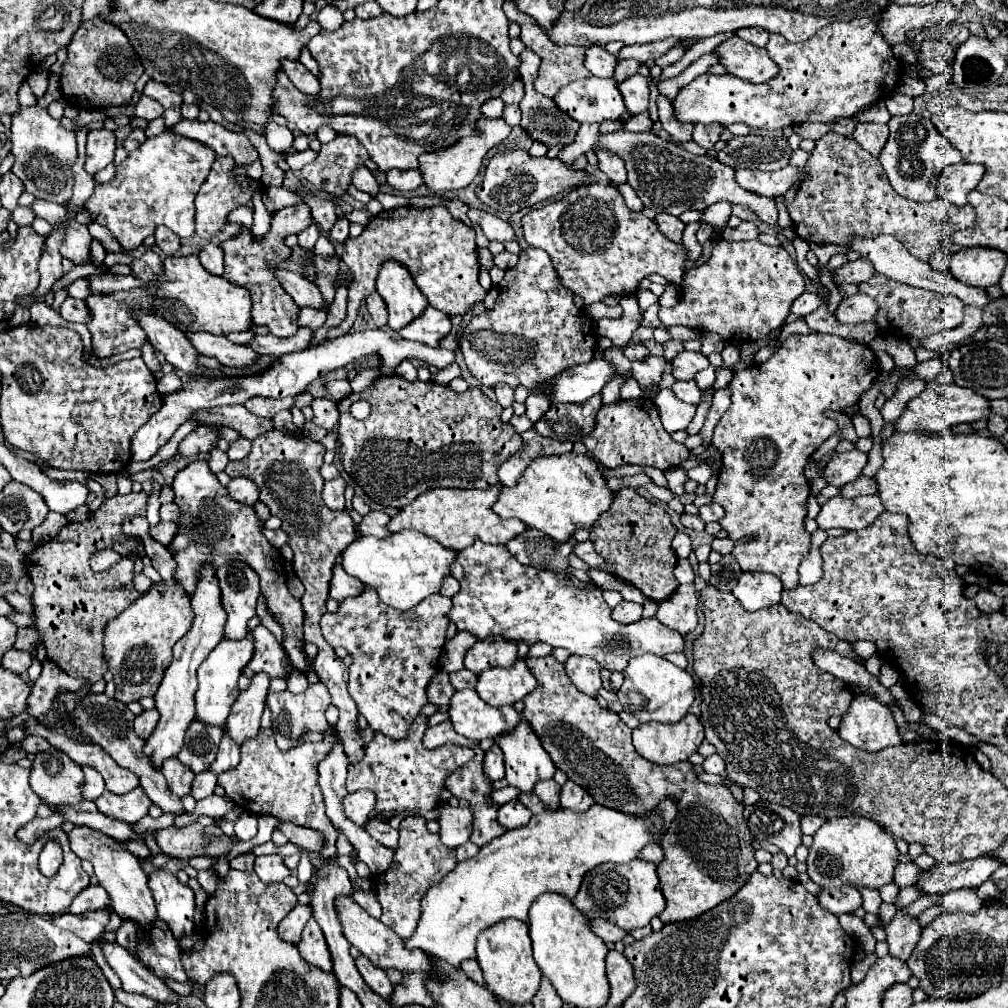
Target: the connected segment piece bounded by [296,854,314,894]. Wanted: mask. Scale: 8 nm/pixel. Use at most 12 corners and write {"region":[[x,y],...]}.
{"region":[[302,854],[298,864],[298,880],[310,894],[310,876],[314,866]]}

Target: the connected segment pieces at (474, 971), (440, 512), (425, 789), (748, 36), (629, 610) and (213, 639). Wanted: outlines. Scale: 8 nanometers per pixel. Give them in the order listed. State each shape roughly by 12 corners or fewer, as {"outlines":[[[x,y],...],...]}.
{"outlines":[[[474,958],[462,962],[462,970],[478,984],[484,984],[482,970]],[[436,488],[390,522],[462,550],[506,544],[526,530],[492,506],[488,490]],[[428,718],[406,740],[374,734],[348,768],[347,791],[370,788],[376,812],[434,810],[448,746],[424,748]],[[740,28],[736,36],[766,46],[770,34],[764,28]],[[622,600],[612,610],[622,624],[642,618],[642,604]],[[216,570],[198,572],[192,628],[154,696],[160,720],[144,752],[178,756],[194,718],[196,670],[222,640]]]}

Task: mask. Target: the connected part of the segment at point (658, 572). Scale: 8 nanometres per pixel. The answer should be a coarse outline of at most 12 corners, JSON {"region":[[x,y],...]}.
{"region":[[632,488],[590,530],[618,578],[662,602],[680,586],[664,506]]}

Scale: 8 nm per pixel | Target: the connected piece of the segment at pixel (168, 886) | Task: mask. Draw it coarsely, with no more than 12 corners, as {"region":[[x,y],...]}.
{"region":[[154,870],[148,886],[158,918],[176,938],[192,936],[194,892],[172,872]]}

